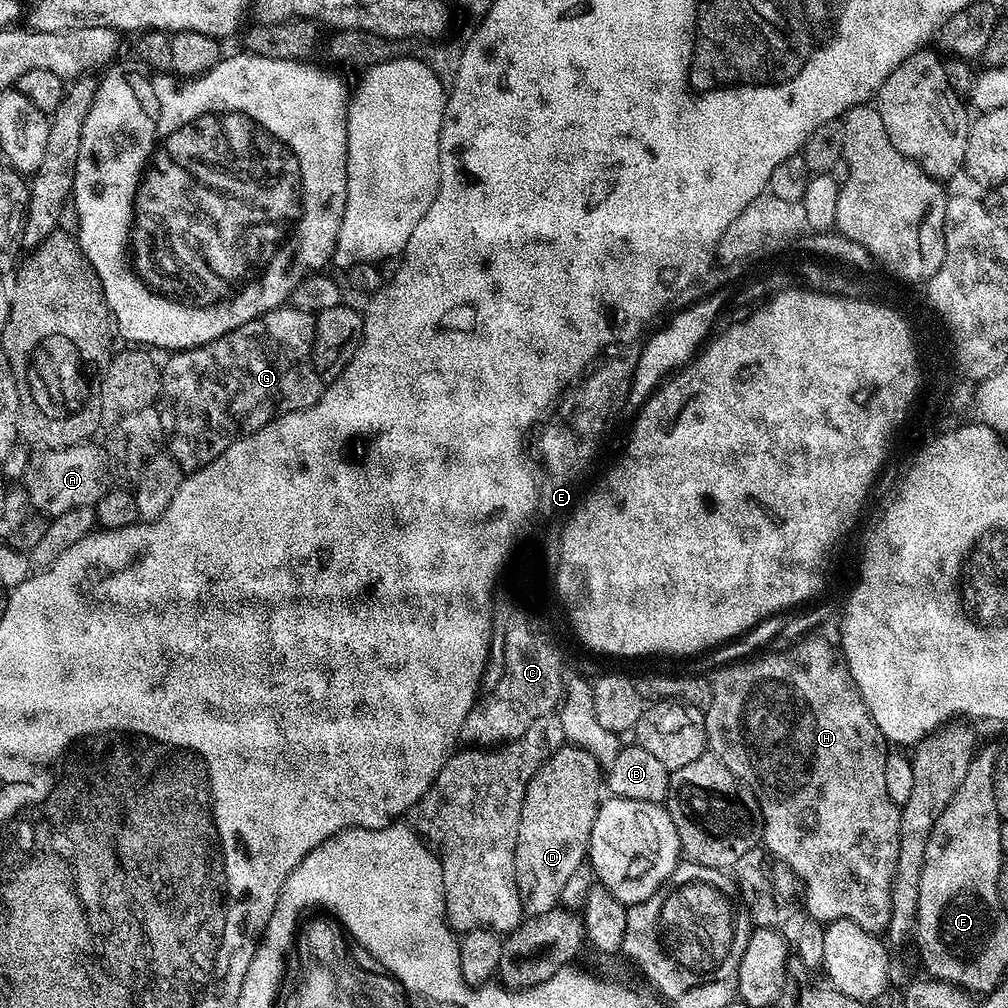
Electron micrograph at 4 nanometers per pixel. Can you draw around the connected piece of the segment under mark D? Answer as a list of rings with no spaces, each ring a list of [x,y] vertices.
[[[569,742],[559,748],[530,778],[522,802],[518,842],[514,850],[516,885],[525,917],[546,914],[557,907],[566,882],[573,876],[574,870],[585,863],[590,834],[594,830],[594,818],[602,803],[600,788],[602,792],[602,767],[599,762],[588,750]]]

